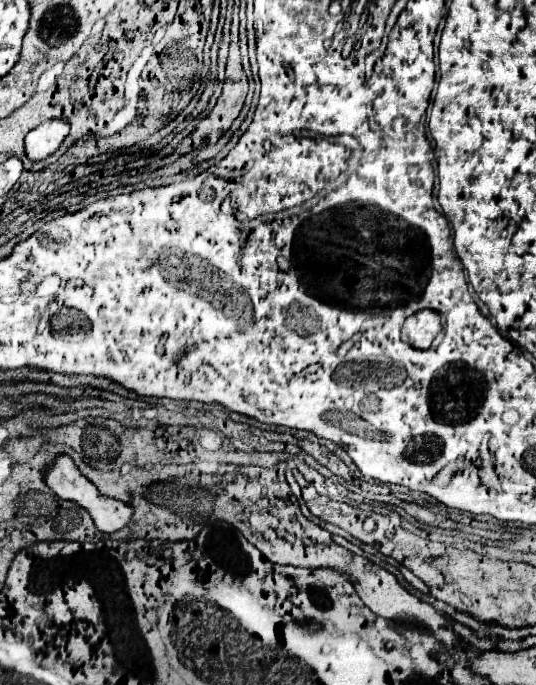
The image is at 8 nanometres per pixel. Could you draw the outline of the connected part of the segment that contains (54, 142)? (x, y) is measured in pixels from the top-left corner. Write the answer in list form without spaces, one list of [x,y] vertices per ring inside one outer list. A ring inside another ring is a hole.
[[[50,118],[38,128],[34,128],[26,136],[26,154],[32,160],[42,160],[56,152],[62,144],[62,140],[70,132],[70,122],[66,118]]]

